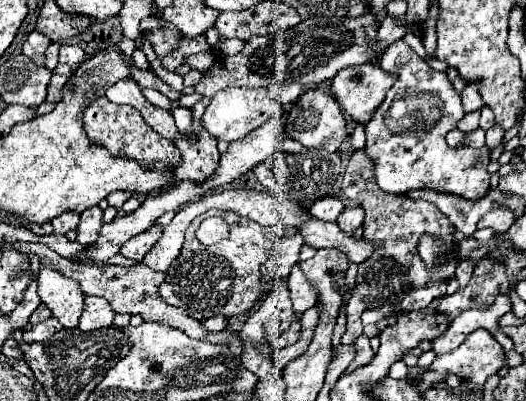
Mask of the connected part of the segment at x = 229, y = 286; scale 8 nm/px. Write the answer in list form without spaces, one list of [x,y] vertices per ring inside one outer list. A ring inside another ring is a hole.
[[[219,209],[207,211],[205,215],[197,217],[189,225],[189,229],[185,233],[185,243],[183,243],[181,255],[169,267],[167,279],[159,289],[161,297],[169,305],[185,309],[187,315],[197,321],[209,319],[213,315],[233,317],[233,315],[251,311],[255,307],[255,303],[261,301],[259,295],[263,295],[263,283],[259,283],[259,267],[265,263],[265,259],[271,257],[273,243],[279,235],[281,233],[277,227],[263,227],[251,219],[243,219],[241,215],[237,217],[233,211],[231,213],[219,211]],[[209,215],[223,217],[229,223],[231,231],[225,241],[205,247],[203,243],[197,241],[195,231],[197,231],[199,223]]]

